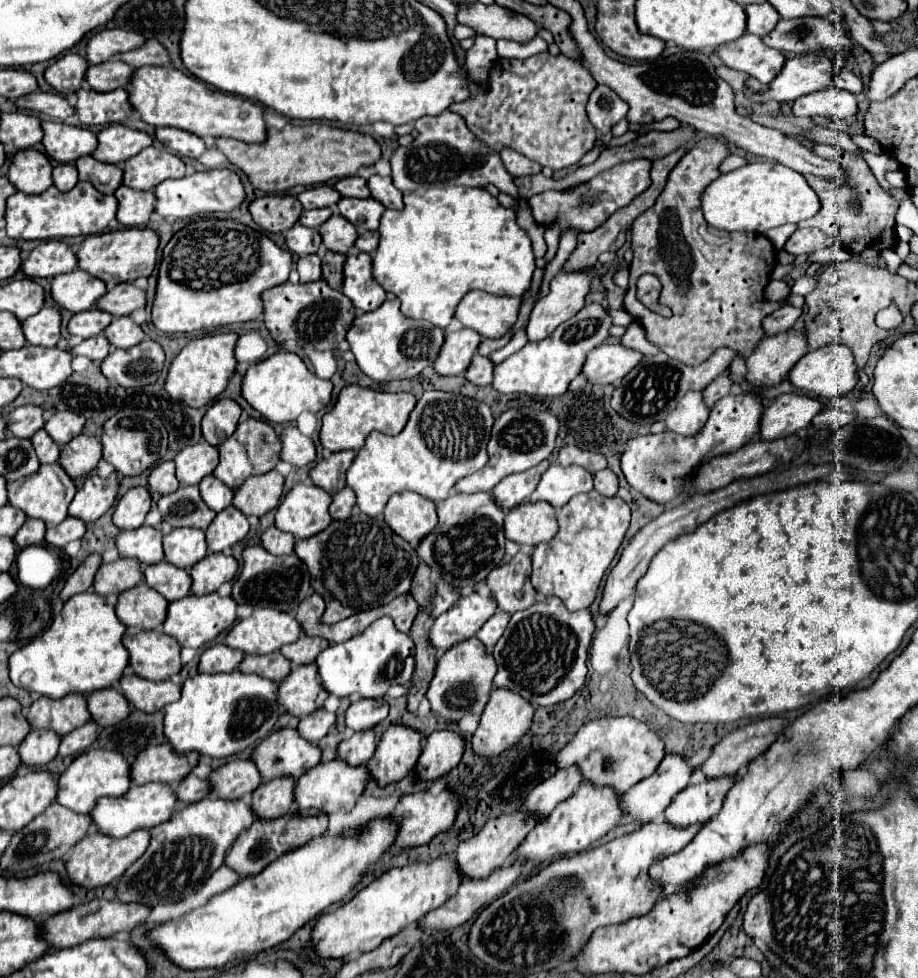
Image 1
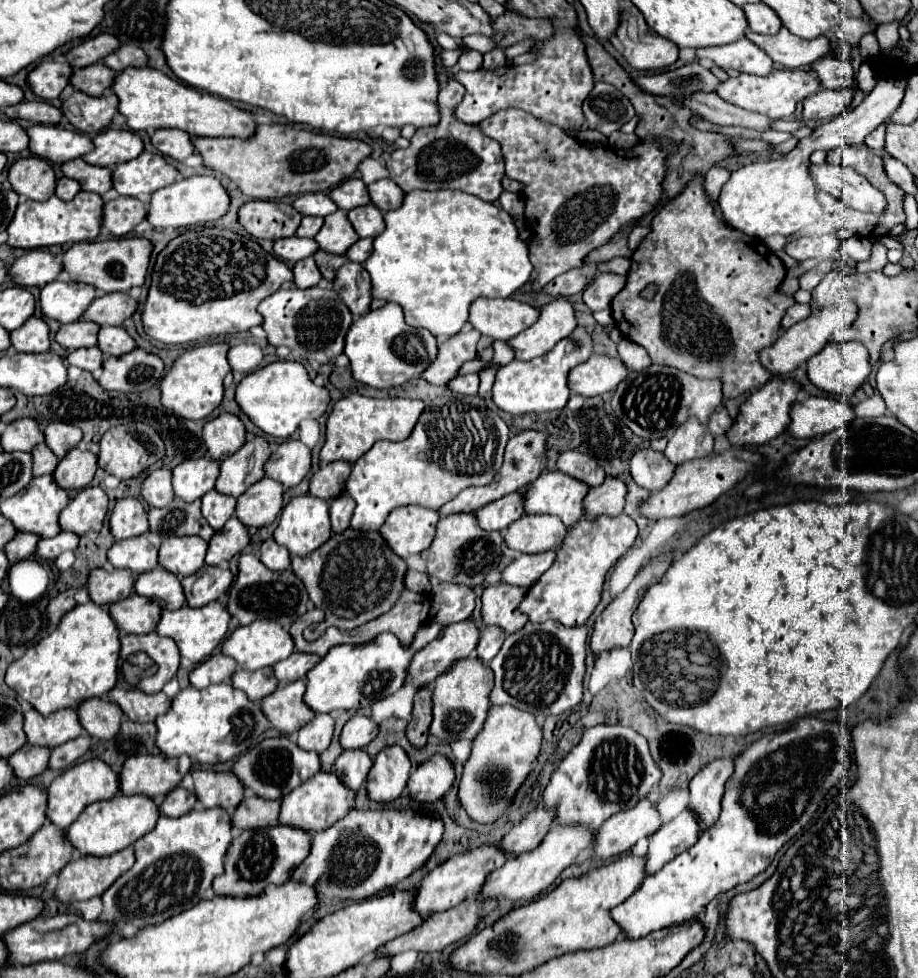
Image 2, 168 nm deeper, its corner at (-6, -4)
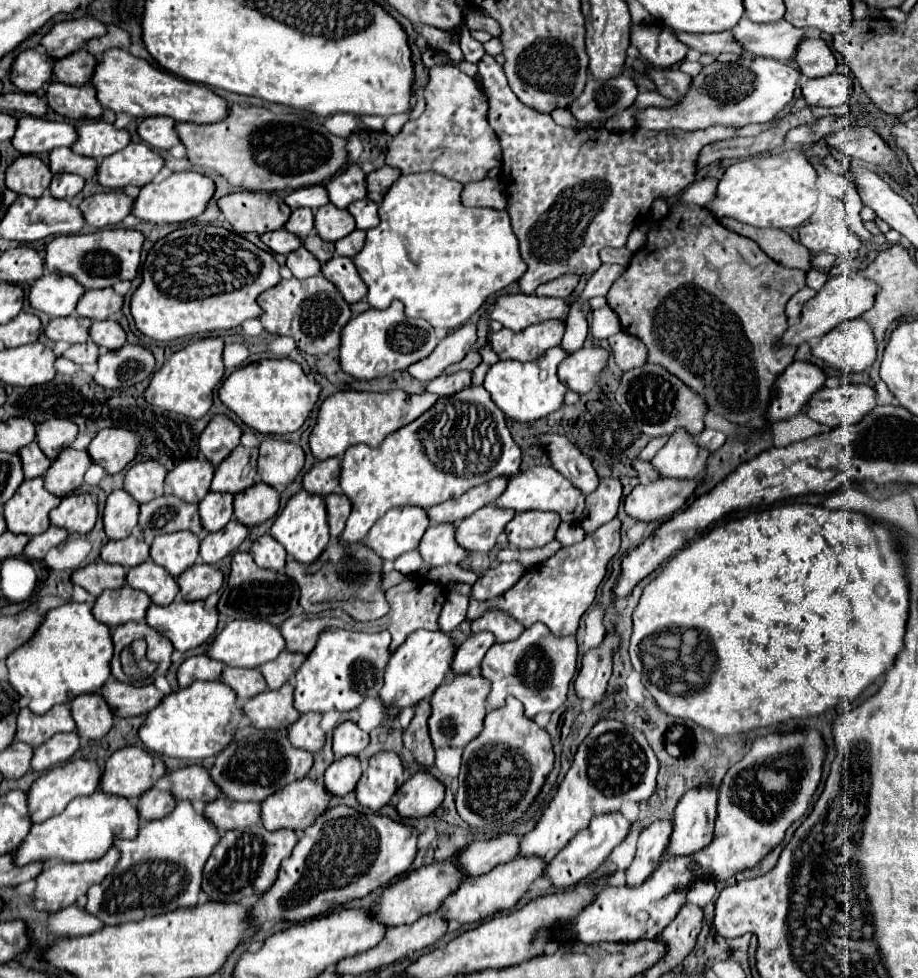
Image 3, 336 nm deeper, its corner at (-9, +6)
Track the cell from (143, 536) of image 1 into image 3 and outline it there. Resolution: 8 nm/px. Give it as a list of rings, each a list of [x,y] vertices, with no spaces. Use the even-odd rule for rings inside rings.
[[[127,537],[121,541],[109,541],[101,549],[101,561],[123,565],[123,567],[135,567],[139,563],[145,563],[149,559],[149,543],[143,537]]]

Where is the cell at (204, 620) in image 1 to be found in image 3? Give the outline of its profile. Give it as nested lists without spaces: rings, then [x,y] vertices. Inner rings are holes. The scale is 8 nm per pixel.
[[[173,601],[171,605],[151,605],[145,623],[165,635],[175,651],[189,651],[203,645],[217,629],[217,611],[207,613],[203,601]]]

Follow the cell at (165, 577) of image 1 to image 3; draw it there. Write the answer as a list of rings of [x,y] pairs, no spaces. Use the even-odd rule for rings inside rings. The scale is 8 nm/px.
[[[145,561],[137,567],[131,567],[125,577],[127,585],[149,595],[155,605],[169,605],[175,601],[179,587],[173,577],[163,567],[157,567],[153,561]]]

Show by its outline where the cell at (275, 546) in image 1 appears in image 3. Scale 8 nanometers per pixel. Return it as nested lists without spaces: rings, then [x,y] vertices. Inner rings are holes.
[[[271,535],[259,537],[251,547],[251,555],[259,567],[273,569],[273,571],[281,571],[287,561],[285,549],[277,541],[273,541]]]

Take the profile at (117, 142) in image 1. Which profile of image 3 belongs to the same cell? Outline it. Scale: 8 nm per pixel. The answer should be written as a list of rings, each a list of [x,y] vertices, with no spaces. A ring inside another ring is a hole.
[[[91,121],[77,127],[77,141],[71,145],[71,151],[101,161],[127,145],[129,133],[125,129],[117,129],[105,121]]]

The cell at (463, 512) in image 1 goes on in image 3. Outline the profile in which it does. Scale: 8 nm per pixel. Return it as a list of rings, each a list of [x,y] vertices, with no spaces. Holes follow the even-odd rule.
[[[449,523],[443,525],[431,525],[421,543],[419,543],[419,555],[425,565],[439,567],[447,563],[457,563],[461,565],[467,561],[469,553],[463,551],[457,541],[455,541],[455,527]]]

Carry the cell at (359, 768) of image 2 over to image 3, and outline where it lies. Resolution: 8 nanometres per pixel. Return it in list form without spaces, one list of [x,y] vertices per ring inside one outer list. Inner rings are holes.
[[[343,757],[339,761],[333,761],[325,775],[323,785],[325,791],[329,791],[333,797],[343,797],[351,793],[361,777],[361,763],[357,757]]]

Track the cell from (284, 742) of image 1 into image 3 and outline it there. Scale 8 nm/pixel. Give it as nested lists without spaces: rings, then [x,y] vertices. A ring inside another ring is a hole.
[[[253,731],[247,737],[235,739],[233,743],[229,743],[229,747],[225,747],[225,751],[221,751],[217,755],[213,767],[209,769],[209,775],[217,783],[223,797],[227,797],[231,801],[257,801],[257,803],[261,803],[263,799],[267,799],[269,795],[279,791],[281,787],[289,785],[291,781],[303,779],[307,775],[307,771],[311,769],[311,765],[313,765],[313,755],[309,751],[293,749],[287,739],[287,731]]]

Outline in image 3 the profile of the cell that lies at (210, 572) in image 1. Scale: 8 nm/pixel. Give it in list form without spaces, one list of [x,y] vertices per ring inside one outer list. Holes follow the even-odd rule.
[[[195,563],[177,577],[179,593],[185,601],[203,601],[223,585],[223,573],[211,565]]]

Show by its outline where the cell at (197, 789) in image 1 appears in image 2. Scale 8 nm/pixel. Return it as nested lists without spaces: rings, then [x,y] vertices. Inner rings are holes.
[[[176,787],[160,803],[160,811],[168,817],[180,817],[184,813],[190,813],[190,809],[194,809],[196,803],[198,803],[198,799],[194,797],[192,791],[184,789],[184,787]]]

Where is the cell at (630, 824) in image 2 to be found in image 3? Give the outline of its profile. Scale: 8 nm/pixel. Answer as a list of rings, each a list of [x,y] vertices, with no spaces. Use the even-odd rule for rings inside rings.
[[[607,813],[607,815],[597,815],[591,819],[589,827],[581,829],[569,843],[563,847],[551,861],[547,861],[547,867],[543,871],[545,877],[549,877],[551,885],[557,889],[569,889],[589,877],[613,851],[615,845],[619,845],[631,829],[631,823],[621,815],[621,813]]]

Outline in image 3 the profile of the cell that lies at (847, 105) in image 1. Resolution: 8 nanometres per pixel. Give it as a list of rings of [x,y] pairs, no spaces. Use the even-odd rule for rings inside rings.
[[[831,73],[817,79],[807,79],[801,83],[801,93],[807,105],[821,105],[821,107],[839,107],[849,99],[853,89],[853,81],[847,75]]]

